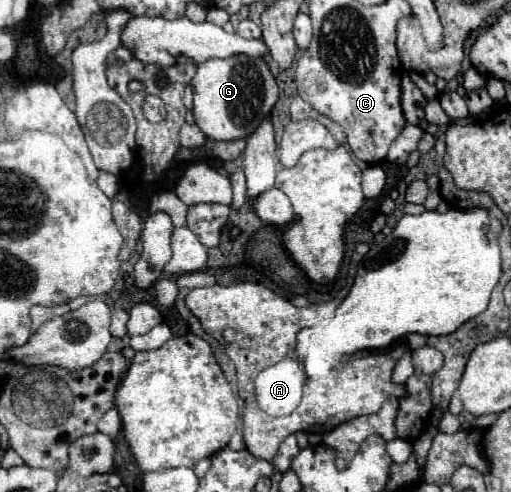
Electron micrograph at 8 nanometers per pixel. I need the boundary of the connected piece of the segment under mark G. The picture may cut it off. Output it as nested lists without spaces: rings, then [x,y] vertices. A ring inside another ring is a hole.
[[[234,55],[226,59],[208,59],[196,67],[194,119],[202,133],[214,141],[232,141],[248,137],[270,115],[278,101],[278,85],[262,57]]]

